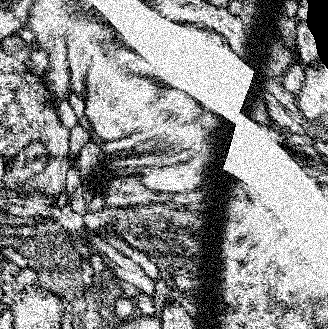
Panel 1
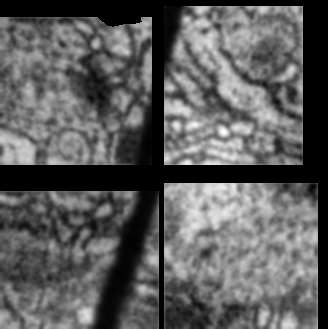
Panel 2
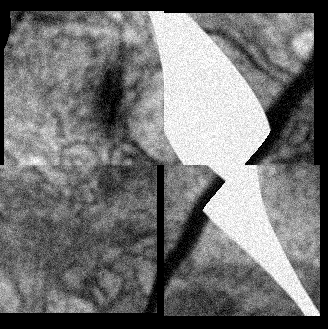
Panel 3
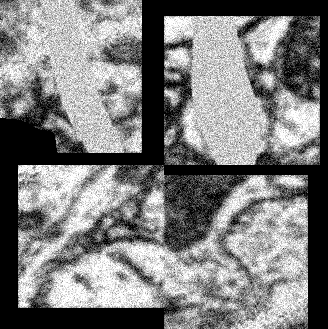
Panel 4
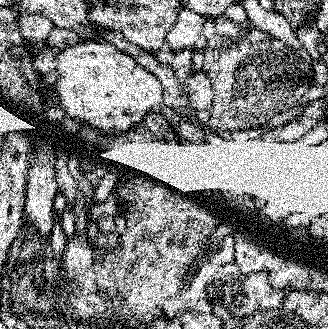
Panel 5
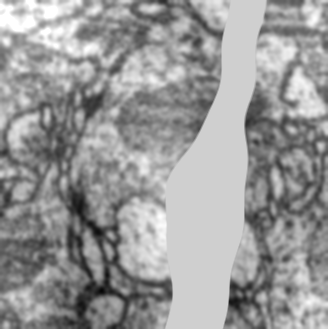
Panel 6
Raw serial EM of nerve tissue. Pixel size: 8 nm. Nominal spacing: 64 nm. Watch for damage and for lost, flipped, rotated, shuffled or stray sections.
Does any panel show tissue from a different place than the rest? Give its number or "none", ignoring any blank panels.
4

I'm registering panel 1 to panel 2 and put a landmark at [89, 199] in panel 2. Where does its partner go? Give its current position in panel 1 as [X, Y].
[50, 198]

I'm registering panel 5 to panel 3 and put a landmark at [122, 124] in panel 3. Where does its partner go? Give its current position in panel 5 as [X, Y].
[57, 104]

